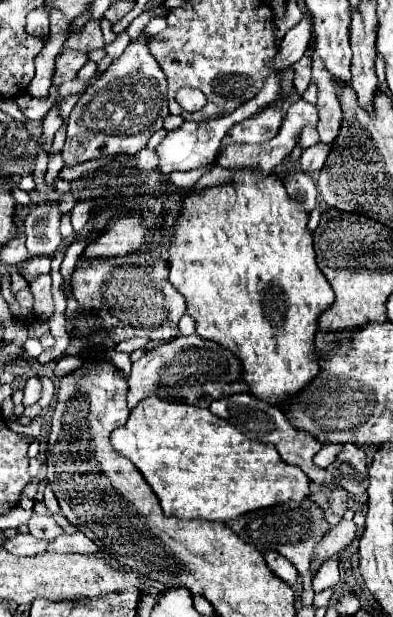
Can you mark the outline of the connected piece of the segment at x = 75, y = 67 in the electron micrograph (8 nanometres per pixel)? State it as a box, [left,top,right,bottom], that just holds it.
[53,51,89,85]

